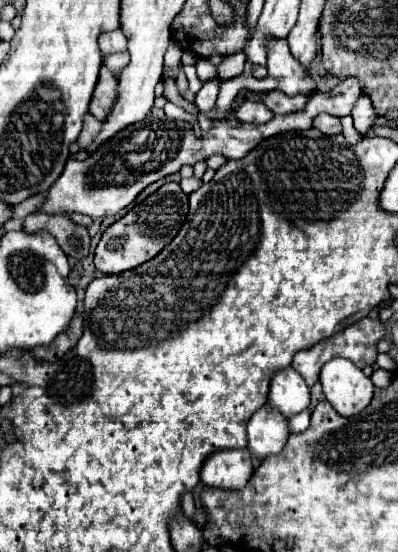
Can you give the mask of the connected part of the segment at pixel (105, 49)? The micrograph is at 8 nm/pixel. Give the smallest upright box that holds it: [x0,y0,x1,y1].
[99,28,129,56]

